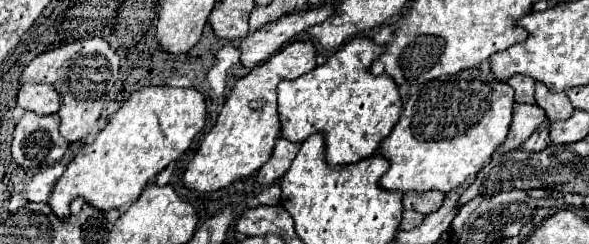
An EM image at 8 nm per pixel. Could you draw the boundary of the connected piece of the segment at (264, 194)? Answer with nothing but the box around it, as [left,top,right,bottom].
[257,185,281,205]

